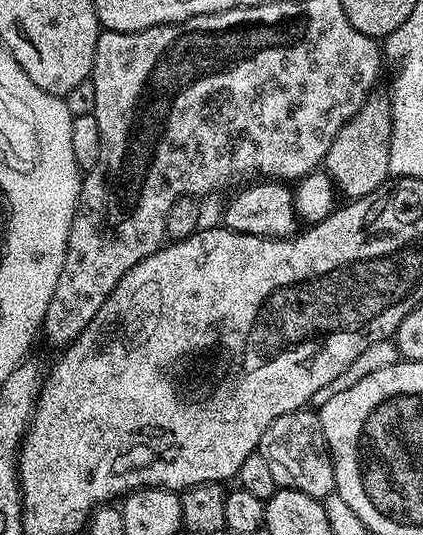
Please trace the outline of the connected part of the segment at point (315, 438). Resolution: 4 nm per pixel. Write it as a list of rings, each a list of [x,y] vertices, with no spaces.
[[[302,408],[279,416],[261,437],[259,448],[278,487],[298,490],[307,496],[322,500],[328,494],[334,493],[333,455],[329,453],[321,418],[316,411]]]

